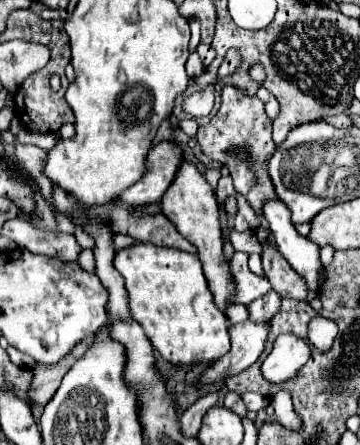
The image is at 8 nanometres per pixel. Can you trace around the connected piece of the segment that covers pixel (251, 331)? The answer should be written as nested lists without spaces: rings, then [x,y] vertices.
[[[249,320],[241,322],[241,324],[233,324],[229,328],[229,336],[231,336],[231,350],[215,360],[199,378],[197,386],[207,386],[219,380],[225,380],[227,376],[239,374],[243,370],[247,370],[251,364],[257,362],[257,358],[261,356],[263,348],[265,348],[265,340],[267,340],[267,332],[269,324],[267,322],[259,322],[253,324]]]

